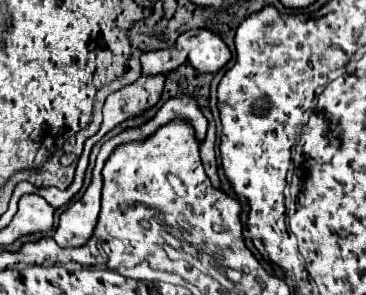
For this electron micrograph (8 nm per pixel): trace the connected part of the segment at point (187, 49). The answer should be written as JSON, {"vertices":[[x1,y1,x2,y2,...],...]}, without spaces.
{"vertices":[[199,28,181,34,175,42,179,52,187,54,187,62,193,66,197,74,215,74,219,72,231,58,229,48,221,40,221,36]]}

